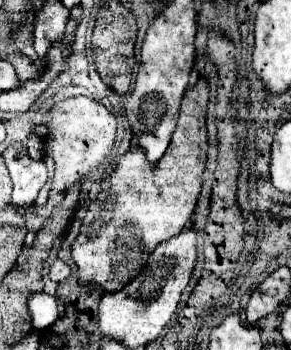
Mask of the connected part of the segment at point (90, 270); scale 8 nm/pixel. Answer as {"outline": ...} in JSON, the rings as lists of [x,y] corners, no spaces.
{"outline":[[[200,78],[182,98],[178,126],[160,162],[150,166],[144,150],[132,148],[118,160],[110,178],[102,182],[98,196],[88,206],[82,220],[82,230],[72,244],[72,258],[78,266],[78,278],[82,284],[98,284],[104,292],[120,290],[126,282],[140,274],[148,254],[160,242],[186,228],[188,218],[194,212],[202,188],[202,172],[206,168],[208,98],[208,82],[206,78]]]}

